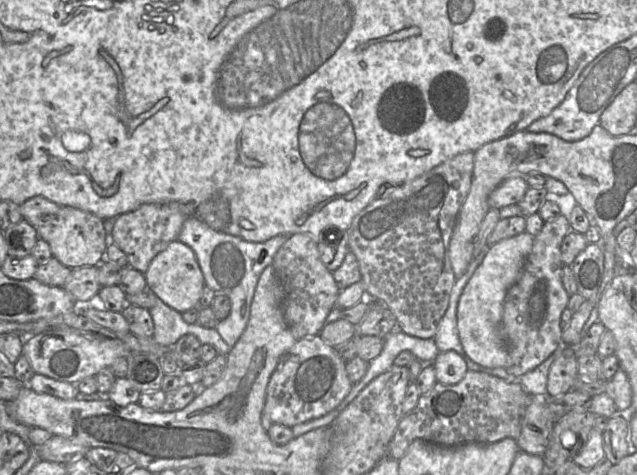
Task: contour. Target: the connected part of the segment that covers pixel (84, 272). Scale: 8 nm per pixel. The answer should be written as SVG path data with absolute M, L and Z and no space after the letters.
M97 266L71 268L71 273L62 286L77 302L94 302L101 285Z

